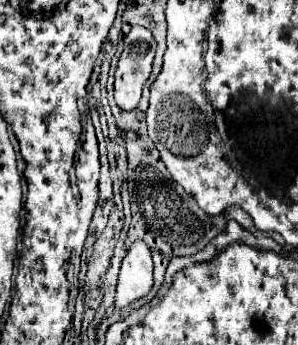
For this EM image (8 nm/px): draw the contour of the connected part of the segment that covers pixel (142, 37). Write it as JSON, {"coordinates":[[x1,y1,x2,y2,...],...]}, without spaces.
{"coordinates":[[132,27,124,37,124,51,116,67,114,99,120,109,132,111,138,107,142,87,152,71,156,41,146,27]]}

